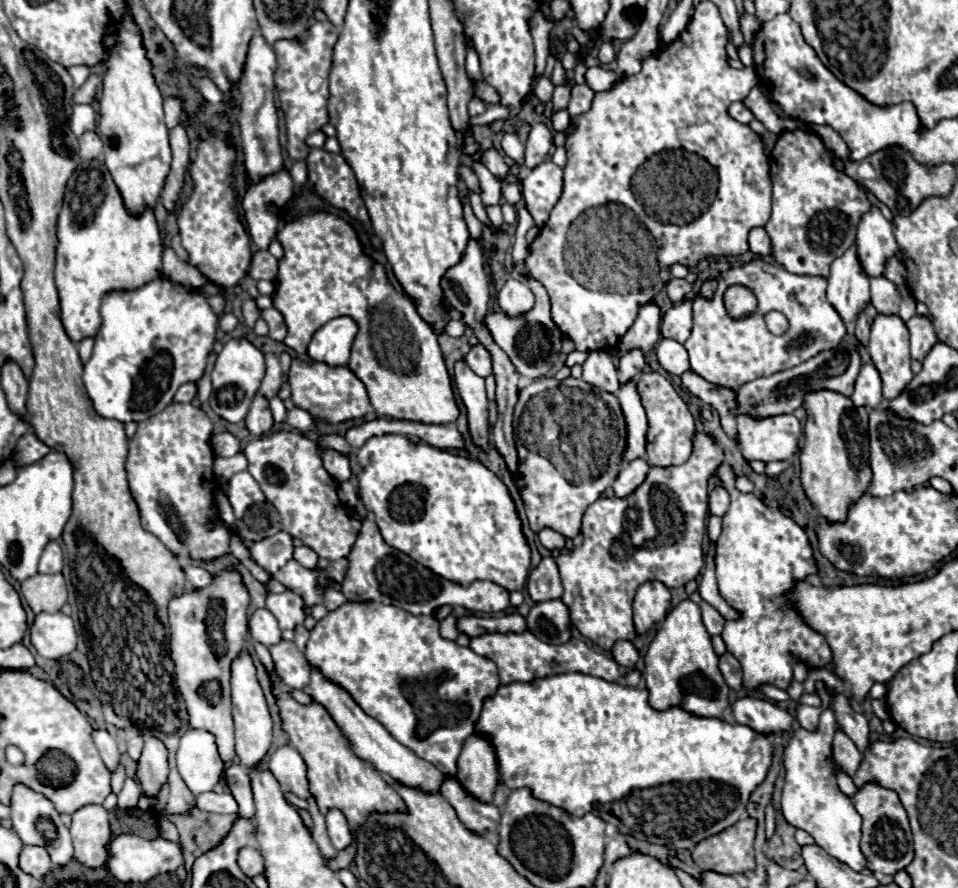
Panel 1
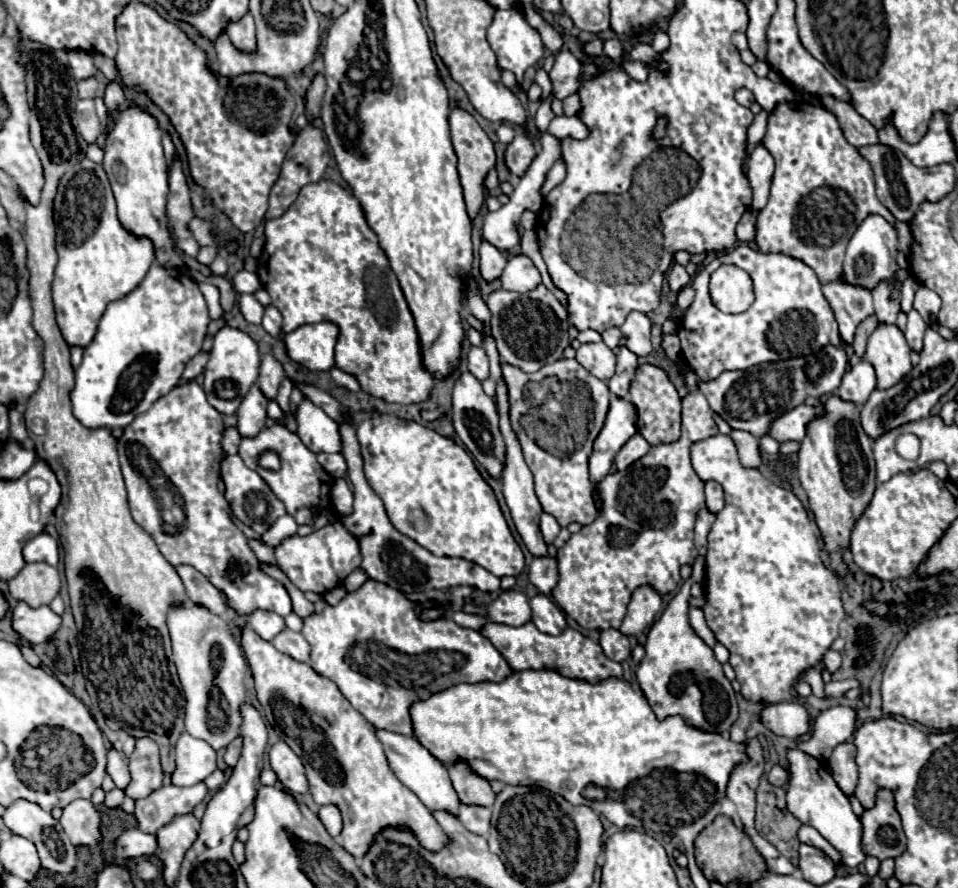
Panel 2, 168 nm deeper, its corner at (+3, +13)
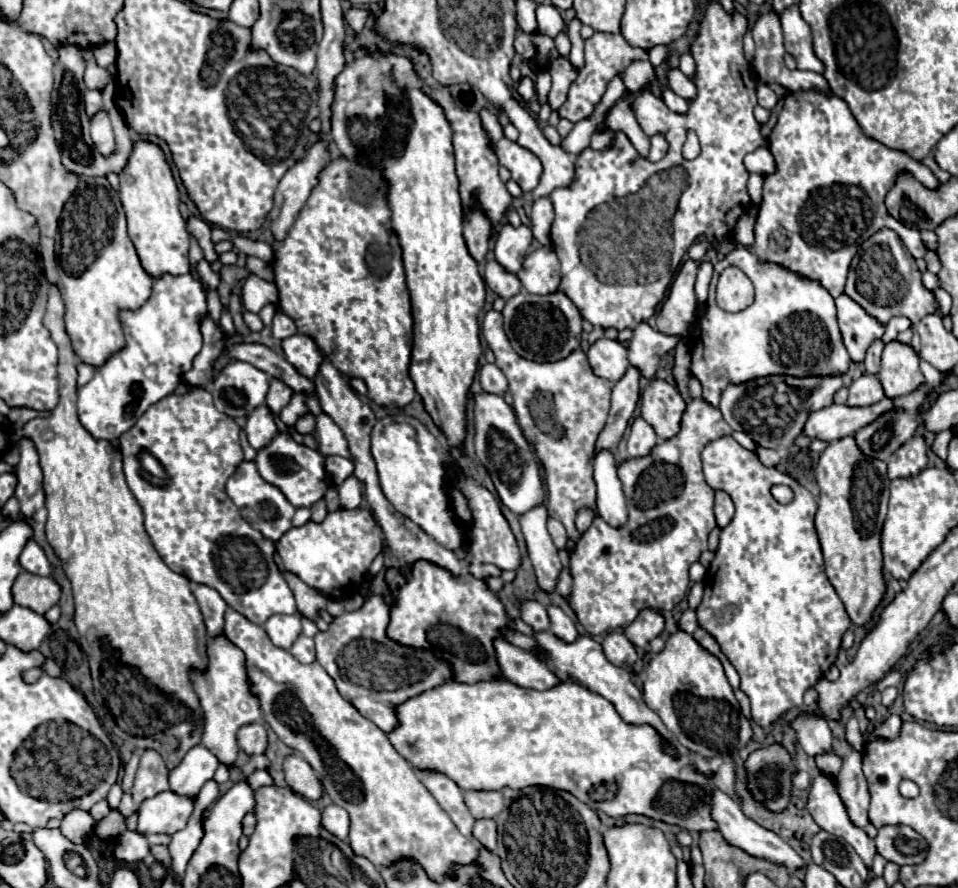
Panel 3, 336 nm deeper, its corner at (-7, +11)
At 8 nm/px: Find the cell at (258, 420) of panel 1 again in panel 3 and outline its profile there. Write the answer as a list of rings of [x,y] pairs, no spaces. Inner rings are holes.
[[[267,406],[255,408],[247,418],[245,432],[247,432],[249,444],[255,450],[261,450],[263,446],[267,446],[273,440],[273,436],[277,434],[277,426],[275,426],[271,410]]]

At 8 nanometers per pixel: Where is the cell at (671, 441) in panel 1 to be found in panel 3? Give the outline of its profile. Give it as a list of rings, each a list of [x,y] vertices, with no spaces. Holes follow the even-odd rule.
[[[651,380],[641,394],[641,416],[655,428],[661,440],[673,438],[679,432],[683,410],[681,394],[665,380]]]

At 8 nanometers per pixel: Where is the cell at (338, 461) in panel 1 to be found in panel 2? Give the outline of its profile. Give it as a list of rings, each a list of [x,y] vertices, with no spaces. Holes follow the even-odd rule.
[[[319,452],[317,454],[319,464],[333,476],[333,478],[343,478],[347,472],[347,462],[341,454],[327,454],[327,452]]]

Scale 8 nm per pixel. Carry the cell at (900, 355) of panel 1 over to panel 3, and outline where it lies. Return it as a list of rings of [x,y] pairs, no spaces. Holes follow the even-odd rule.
[[[895,340],[885,346],[879,382],[883,384],[887,398],[907,396],[925,384],[925,378],[919,370],[919,356],[911,350],[911,346]]]

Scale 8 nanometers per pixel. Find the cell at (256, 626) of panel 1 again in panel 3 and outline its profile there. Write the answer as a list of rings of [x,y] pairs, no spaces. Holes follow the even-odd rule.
[[[275,614],[265,622],[265,632],[269,634],[271,642],[283,650],[289,650],[295,638],[301,634],[301,618],[297,614],[293,616],[281,616]]]

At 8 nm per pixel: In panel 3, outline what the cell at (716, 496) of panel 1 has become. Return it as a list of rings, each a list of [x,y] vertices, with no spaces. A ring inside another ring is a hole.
[[[721,490],[715,492],[715,518],[717,518],[719,528],[725,528],[731,522],[733,512],[735,508],[733,508],[733,500],[729,498],[729,494]]]

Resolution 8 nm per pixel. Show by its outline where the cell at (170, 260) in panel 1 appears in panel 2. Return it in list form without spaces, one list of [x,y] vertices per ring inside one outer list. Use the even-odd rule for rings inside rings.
[[[175,156],[169,168],[169,196],[167,196],[167,218],[173,228],[175,246],[183,250],[187,256],[197,258],[199,244],[193,240],[191,232],[187,230],[187,222],[193,218],[193,208],[189,200],[189,186],[183,174],[181,160]]]

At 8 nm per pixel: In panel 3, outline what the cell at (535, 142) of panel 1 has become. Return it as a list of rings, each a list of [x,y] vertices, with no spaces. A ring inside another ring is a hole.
[[[501,138],[495,144],[495,154],[499,162],[509,168],[511,178],[521,186],[523,192],[531,192],[539,184],[541,176],[541,162],[529,150],[521,148],[517,142]]]

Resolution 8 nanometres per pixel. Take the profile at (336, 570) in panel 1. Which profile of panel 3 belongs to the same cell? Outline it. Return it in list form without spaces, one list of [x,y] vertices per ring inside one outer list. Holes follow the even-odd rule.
[[[355,508],[355,510],[335,510],[329,512],[325,516],[323,522],[307,522],[303,526],[293,526],[287,534],[283,534],[283,538],[277,542],[277,552],[287,568],[287,572],[297,574],[307,586],[319,590],[323,596],[331,598],[331,600],[343,600],[353,596],[355,592],[359,592],[363,578],[371,566],[371,562],[375,560],[375,556],[383,550],[383,532],[379,530],[373,514],[367,508]]]

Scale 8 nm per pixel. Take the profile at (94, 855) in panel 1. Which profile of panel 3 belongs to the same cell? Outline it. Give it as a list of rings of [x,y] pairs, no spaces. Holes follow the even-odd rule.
[[[71,810],[63,820],[61,820],[61,834],[71,840],[73,844],[83,844],[87,836],[93,832],[95,820],[89,816],[85,810]]]

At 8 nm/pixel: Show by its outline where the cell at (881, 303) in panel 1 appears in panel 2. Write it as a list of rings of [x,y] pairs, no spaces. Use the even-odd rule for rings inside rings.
[[[897,270],[893,280],[881,280],[877,288],[873,288],[873,302],[875,302],[875,316],[879,322],[893,324],[897,320],[897,312],[901,308],[901,284],[907,280],[907,270]]]

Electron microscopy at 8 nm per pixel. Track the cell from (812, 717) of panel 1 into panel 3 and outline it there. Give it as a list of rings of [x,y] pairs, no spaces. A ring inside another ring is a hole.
[[[823,754],[823,756],[817,756],[815,758],[817,760],[817,768],[823,772],[823,774],[827,774],[827,776],[831,776],[831,778],[835,778],[837,774],[839,774],[839,768],[841,768],[841,758],[837,756],[837,754]]]

